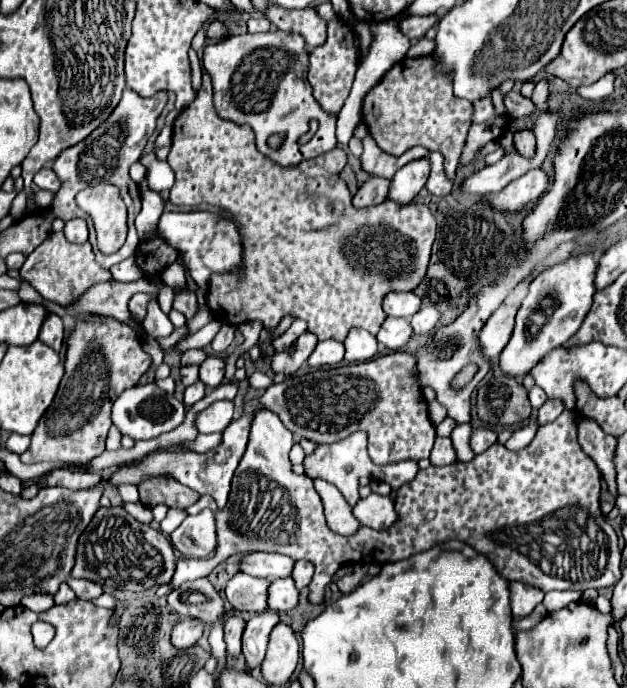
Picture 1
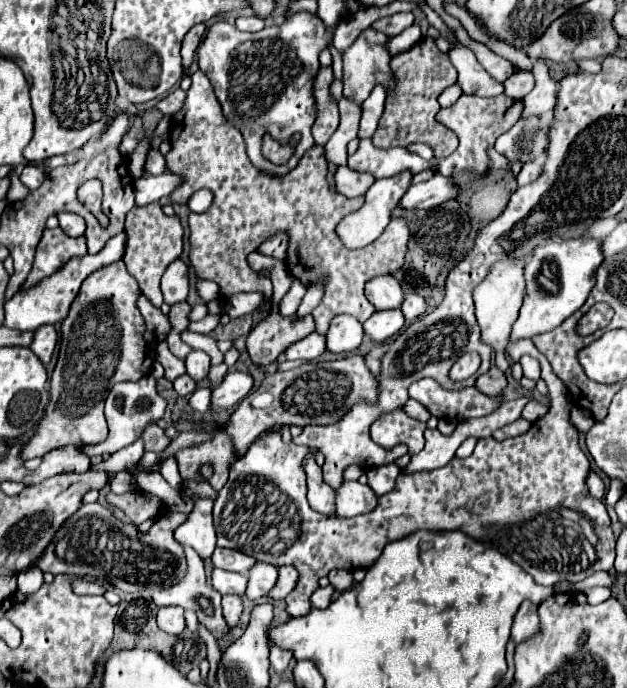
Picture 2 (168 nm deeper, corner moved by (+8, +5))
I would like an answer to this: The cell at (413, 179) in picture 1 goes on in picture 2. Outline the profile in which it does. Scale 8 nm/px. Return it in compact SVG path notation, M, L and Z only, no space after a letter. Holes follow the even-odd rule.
M404 171L402 175L394 175L394 177L386 177L386 179L374 181L374 185L364 195L364 205L358 211L346 215L338 223L336 235L340 237L340 241L346 247L366 247L368 243L372 243L374 239L378 239L382 235L382 231L386 229L386 225L390 223L390 213L398 205L398 199L402 199L402 195L406 193L406 189L410 187L410 179L412 179L412 173Z

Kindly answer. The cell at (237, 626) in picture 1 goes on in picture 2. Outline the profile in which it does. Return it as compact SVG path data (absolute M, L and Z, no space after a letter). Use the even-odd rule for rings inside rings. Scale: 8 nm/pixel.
M224 595L222 609L224 609L224 619L230 623L230 627L234 627L242 615L242 597L240 595Z

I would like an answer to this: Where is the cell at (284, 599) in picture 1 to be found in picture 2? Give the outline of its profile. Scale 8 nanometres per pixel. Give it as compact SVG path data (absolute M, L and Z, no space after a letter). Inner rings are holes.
M256 563L248 571L248 587L246 587L246 597L248 599L262 599L276 583L278 579L278 569L270 563Z

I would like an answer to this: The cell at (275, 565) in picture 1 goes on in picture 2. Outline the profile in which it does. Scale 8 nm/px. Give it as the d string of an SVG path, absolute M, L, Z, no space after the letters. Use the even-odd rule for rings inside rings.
M216 549L212 553L212 563L214 567L226 569L226 571L238 571L238 573L246 573L256 561L250 555L244 555L240 551L234 549Z

